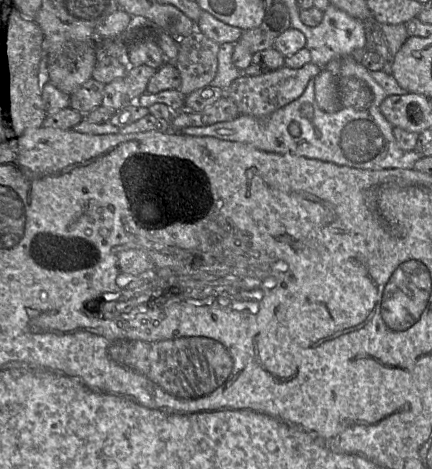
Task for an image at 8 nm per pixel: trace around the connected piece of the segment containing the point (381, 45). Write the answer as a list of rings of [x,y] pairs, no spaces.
[[[373,16],[363,21],[366,45],[368,51],[378,53],[383,58],[383,68],[387,74],[392,74],[392,66],[396,53],[409,37],[404,24],[382,24]]]

